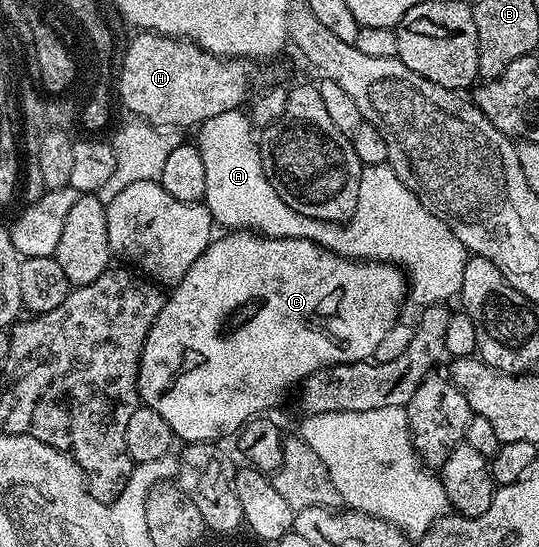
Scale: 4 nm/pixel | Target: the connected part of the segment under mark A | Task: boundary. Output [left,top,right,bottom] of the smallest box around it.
[195,110,470,309]

